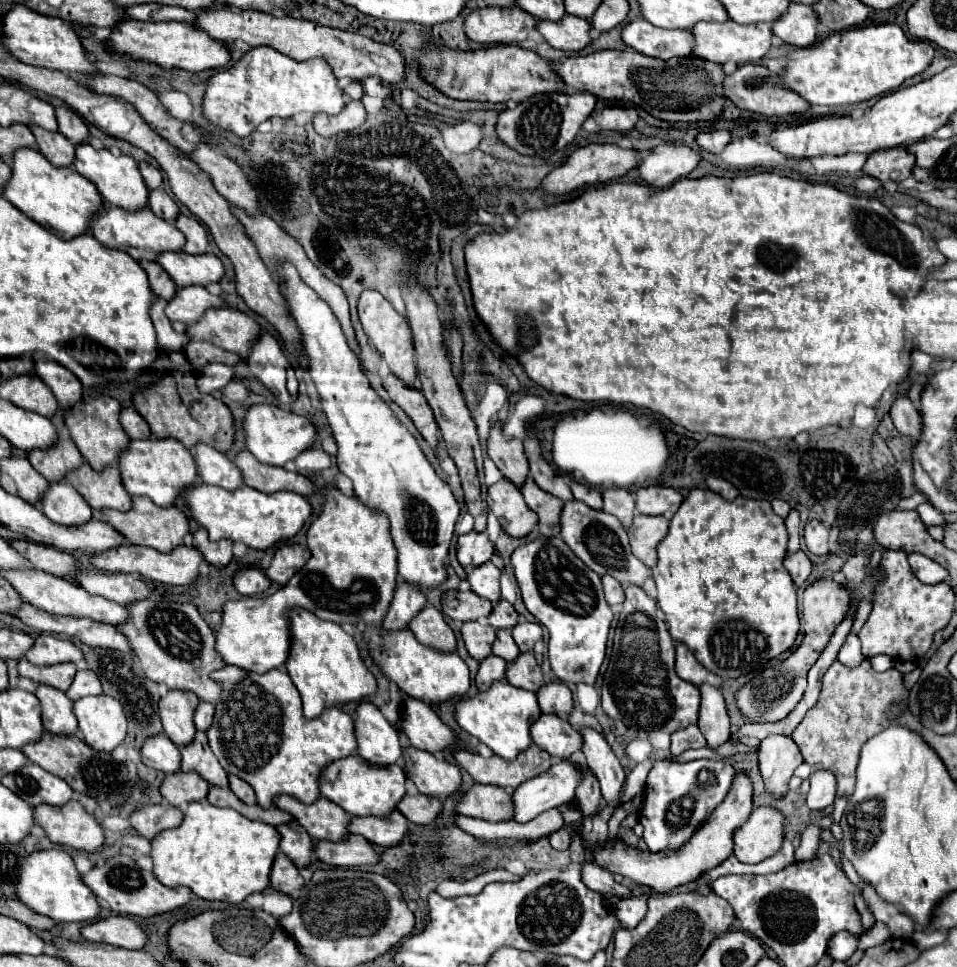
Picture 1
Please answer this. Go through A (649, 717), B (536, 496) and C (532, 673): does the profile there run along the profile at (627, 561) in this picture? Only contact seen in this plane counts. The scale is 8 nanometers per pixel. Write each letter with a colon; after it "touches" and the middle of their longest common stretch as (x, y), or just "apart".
A: touches (633, 584)
B: touches (559, 518)
C: apart

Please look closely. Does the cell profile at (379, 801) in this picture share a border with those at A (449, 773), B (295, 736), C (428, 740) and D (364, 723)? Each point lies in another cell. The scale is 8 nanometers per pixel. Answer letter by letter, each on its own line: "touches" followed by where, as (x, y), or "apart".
A: touches (405, 771)
B: touches (327, 766)
C: apart
D: touches (376, 763)

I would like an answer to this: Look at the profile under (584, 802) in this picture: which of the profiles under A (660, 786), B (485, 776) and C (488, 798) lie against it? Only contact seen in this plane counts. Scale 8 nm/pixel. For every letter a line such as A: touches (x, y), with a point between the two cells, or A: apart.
A: apart
B: apart
C: apart

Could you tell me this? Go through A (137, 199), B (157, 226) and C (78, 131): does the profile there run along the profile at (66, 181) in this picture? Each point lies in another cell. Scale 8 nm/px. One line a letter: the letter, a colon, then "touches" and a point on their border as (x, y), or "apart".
A: touches (91, 182)
B: touches (93, 216)
C: apart

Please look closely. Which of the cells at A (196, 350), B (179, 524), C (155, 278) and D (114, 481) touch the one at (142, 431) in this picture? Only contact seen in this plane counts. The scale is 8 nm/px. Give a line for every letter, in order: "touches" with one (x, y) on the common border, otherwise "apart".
A: apart
B: apart
C: apart
D: apart

